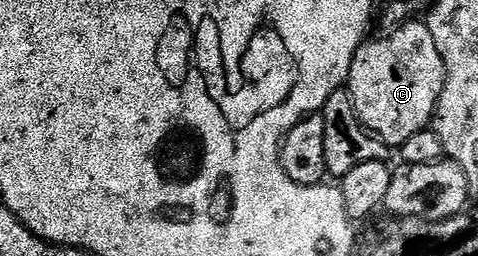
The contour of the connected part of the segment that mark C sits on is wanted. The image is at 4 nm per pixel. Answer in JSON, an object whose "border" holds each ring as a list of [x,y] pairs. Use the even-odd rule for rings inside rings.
{"border":[[[407,21],[383,39],[372,39],[363,42],[352,61],[348,80],[350,100],[367,131],[387,147],[397,149],[412,133],[431,126],[444,89],[446,66],[425,22]]]}

